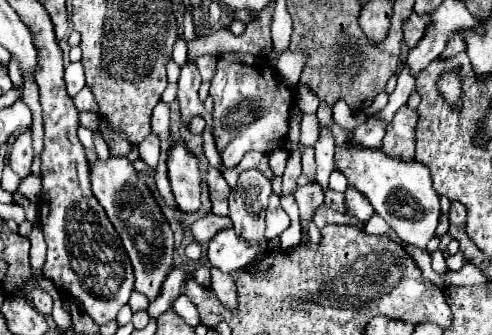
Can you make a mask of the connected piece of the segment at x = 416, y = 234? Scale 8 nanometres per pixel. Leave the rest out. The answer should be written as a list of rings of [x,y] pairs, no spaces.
[[[333,121],[329,123],[329,129],[335,139],[335,169],[345,175],[349,187],[367,197],[375,213],[385,219],[385,223],[397,233],[399,239],[425,249],[427,241],[435,235],[441,211],[439,195],[431,185],[431,175],[427,167],[417,161],[403,163],[401,159],[391,159],[389,155],[383,155],[381,149],[359,147],[359,143],[353,141],[353,135],[349,131],[343,131],[343,127]]]

